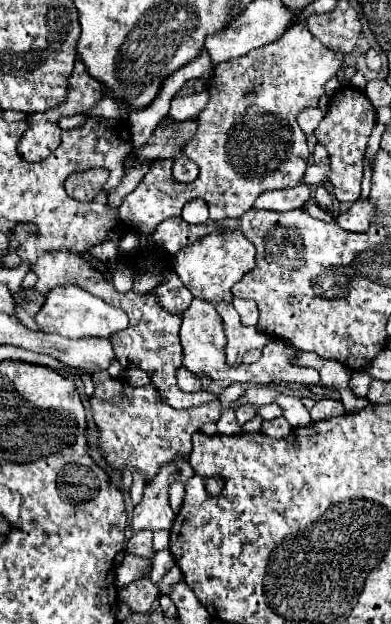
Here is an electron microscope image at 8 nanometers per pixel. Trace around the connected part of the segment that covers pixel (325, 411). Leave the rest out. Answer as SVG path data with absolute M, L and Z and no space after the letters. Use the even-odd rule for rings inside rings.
M323 398L323 400L319 400L319 402L309 410L309 414L311 414L311 420L317 422L317 420L327 420L327 418L331 418L331 416L341 416L341 414L345 414L345 408L343 408L343 404L341 404L339 400Z

